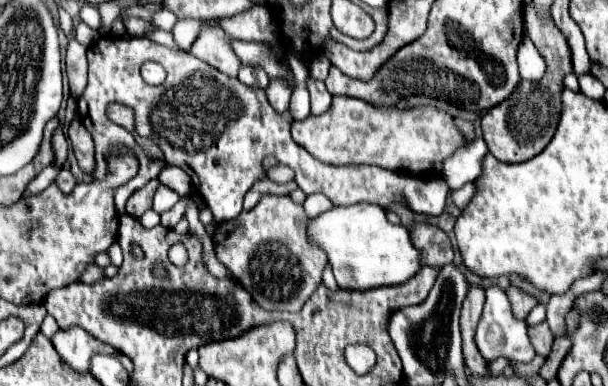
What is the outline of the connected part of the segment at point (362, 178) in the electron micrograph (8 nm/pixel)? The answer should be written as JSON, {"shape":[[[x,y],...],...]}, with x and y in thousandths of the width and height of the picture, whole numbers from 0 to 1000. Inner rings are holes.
{"shape":[[[168,96],[158,111],[151,111],[155,122],[145,127],[145,220],[138,236],[138,256],[145,267],[145,298],[151,308],[151,360],[155,360],[155,381],[158,381],[158,433],[151,459],[155,464],[168,464],[174,448],[174,396],[194,376],[207,376],[211,386],[217,386],[227,412],[230,412],[230,443],[227,453],[211,469],[207,479],[191,490],[188,505],[188,531],[194,557],[207,552],[207,521],[211,510],[227,495],[230,484],[237,484],[247,464],[260,459],[260,448],[266,443],[270,422],[289,427],[296,438],[303,438],[313,464],[319,490],[336,510],[339,531],[345,536],[345,547],[352,552],[352,573],[355,578],[368,578],[368,573],[382,573],[398,552],[398,521],[405,495],[434,453],[431,443],[431,417],[434,407],[454,407],[461,427],[470,427],[477,438],[484,438],[487,448],[487,474],[490,484],[510,505],[510,500],[533,500],[549,531],[579,531],[579,526],[592,526],[592,521],[605,521],[605,526],[618,526],[625,536],[638,536],[641,526],[664,526],[671,531],[681,552],[691,557],[727,557],[730,547],[730,526],[734,526],[734,505],[737,505],[737,479],[727,464],[684,464],[674,453],[655,453],[648,443],[635,443],[628,433],[609,433],[609,427],[592,427],[592,433],[549,433],[549,427],[536,427],[520,417],[507,391],[500,391],[500,381],[493,381],[487,365],[480,365],[477,350],[477,319],[480,303],[477,293],[454,293],[441,256],[438,241],[431,231],[411,231],[391,215],[391,205],[375,205],[368,199],[362,184],[355,184],[352,174],[336,168],[336,158],[322,153],[313,137],[286,137],[283,127],[260,117],[247,101],[214,101],[214,96]],[[237,158],[257,158],[266,163],[266,174],[273,179],[276,199],[270,220],[260,225],[247,225],[243,215],[237,215],[234,194],[230,194],[230,174]],[[184,267],[204,267],[211,277],[220,282],[224,293],[224,339],[211,345],[211,339],[184,339],[191,324],[184,324],[174,303],[174,277]],[[224,355],[240,355],[250,360],[263,386],[266,386],[266,412],[250,412],[240,402],[240,391],[224,370]]]}

